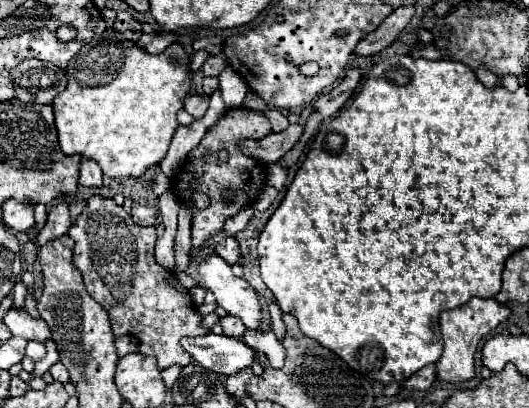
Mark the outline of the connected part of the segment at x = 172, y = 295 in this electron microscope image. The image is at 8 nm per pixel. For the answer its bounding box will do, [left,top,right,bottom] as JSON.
[68,196,208,370]

